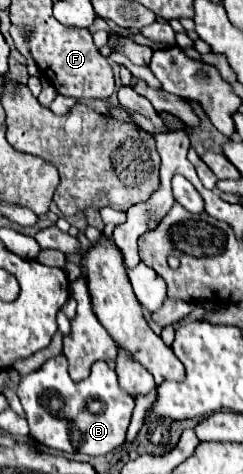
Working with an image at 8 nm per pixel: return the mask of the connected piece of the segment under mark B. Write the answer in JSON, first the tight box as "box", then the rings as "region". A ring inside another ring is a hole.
{"box":[17,354,135,456],"region":[[[61,354],[47,360],[39,370],[23,376],[17,396],[25,408],[25,418],[35,442],[53,450],[85,452],[91,456],[107,454],[125,442],[125,432],[135,408],[135,400],[119,390],[115,370],[109,368],[107,362],[97,360],[85,380],[73,382],[67,370],[67,358]]]}

